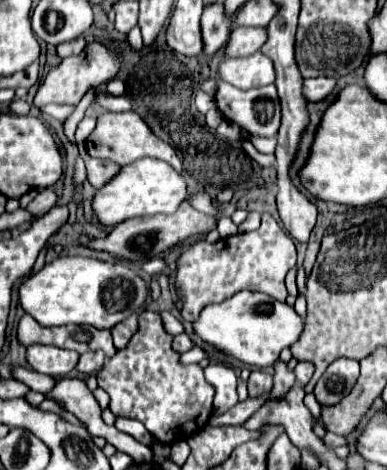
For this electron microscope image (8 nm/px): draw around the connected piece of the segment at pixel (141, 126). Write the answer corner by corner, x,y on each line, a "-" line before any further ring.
125,111
125,113
103,113
97,117
97,127
87,139
87,153
97,159
107,159
121,165
133,163
135,159
141,157
155,157
161,161
167,161
175,171
181,171
181,159
177,157
175,149
161,141
159,137
153,135
153,131
147,127
147,123
135,113
135,111

